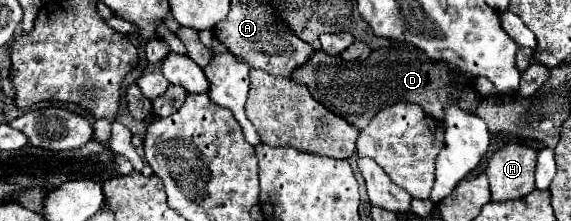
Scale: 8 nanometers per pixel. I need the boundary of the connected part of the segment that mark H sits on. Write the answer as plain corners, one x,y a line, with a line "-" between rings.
510,143
496,151
486,165
492,201
518,199
532,193
536,151
526,145

